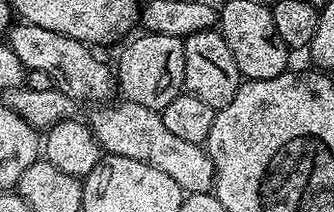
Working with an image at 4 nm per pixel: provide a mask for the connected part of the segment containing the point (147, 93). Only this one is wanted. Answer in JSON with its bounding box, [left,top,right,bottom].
[114,32,184,110]

